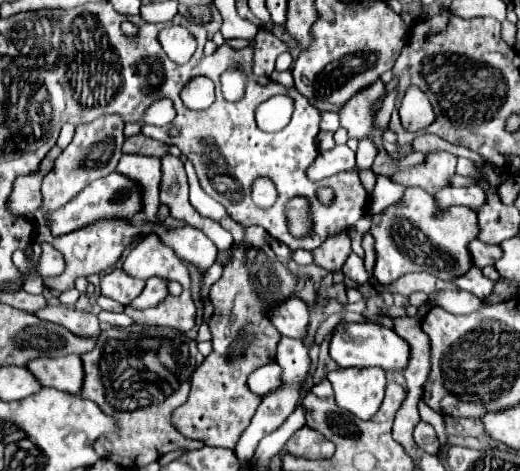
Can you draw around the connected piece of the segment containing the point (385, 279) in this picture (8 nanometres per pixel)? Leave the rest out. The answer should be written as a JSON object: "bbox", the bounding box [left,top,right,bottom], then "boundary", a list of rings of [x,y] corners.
{"bbox":[371,188,479,284],"boundary":[[[409,188],[403,196],[403,206],[389,206],[379,226],[371,228],[379,266],[375,278],[381,284],[395,282],[409,272],[429,272],[441,280],[453,282],[473,268],[469,242],[479,236],[477,214],[467,208],[451,208],[451,216],[435,216],[433,196],[423,188]]]}

